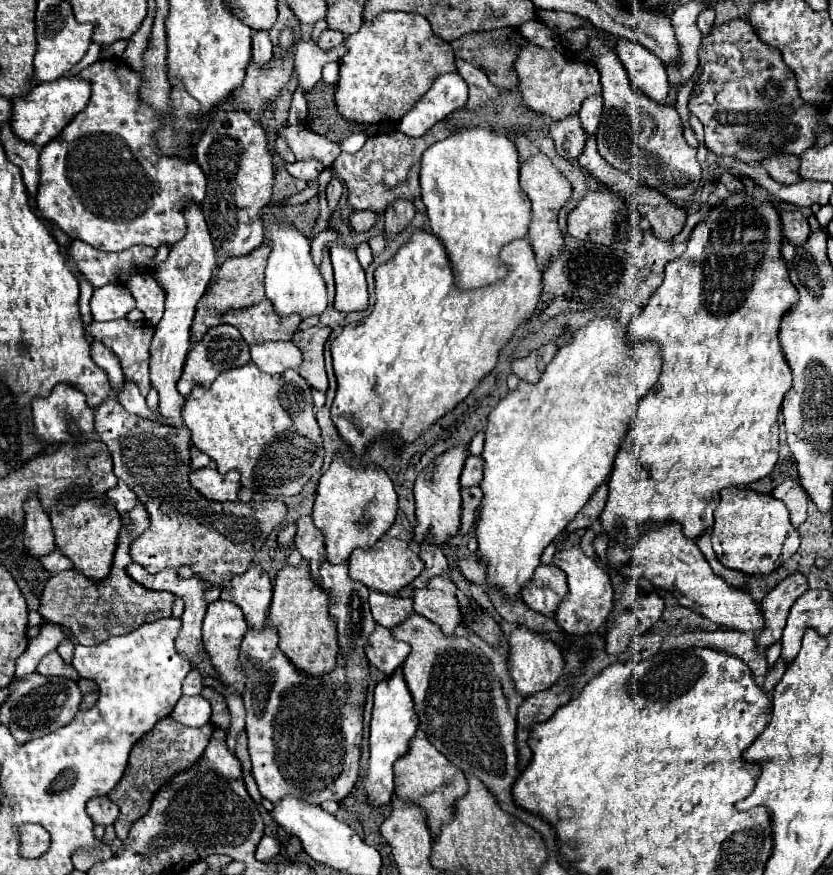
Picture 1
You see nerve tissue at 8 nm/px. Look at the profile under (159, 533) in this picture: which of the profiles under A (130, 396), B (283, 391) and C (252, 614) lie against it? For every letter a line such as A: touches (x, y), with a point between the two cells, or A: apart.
A: touches (133, 413)
B: touches (190, 433)
C: touches (238, 574)

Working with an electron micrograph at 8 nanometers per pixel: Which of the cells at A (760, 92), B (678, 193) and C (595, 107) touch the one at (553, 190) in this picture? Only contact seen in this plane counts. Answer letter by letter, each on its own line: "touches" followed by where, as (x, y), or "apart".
A: apart
B: apart
C: apart

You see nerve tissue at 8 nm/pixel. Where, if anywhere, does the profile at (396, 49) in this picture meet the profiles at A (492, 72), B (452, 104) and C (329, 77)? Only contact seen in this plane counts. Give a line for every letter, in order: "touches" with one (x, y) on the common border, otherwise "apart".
A: touches (453, 50)
B: touches (424, 93)
C: touches (338, 72)

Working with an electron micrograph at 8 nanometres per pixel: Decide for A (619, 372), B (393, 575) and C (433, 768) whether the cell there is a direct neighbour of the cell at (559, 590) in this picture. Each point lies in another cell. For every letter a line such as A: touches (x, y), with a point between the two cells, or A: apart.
A: touches (529, 580)
B: apart
C: apart

